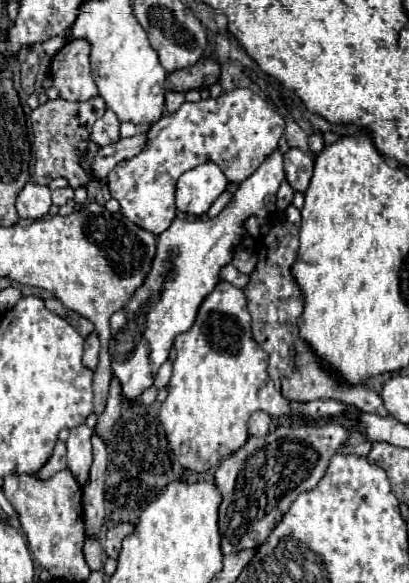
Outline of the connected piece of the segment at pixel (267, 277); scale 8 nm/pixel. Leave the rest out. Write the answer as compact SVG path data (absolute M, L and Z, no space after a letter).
M287 207L283 215L279 215L283 219L277 219L271 223L271 229L265 237L261 237L255 245L255 253L257 253L257 267L255 271L251 273L251 283L245 287L245 297L247 297L247 309L253 317L253 337L255 341L269 353L269 377L281 385L281 393L291 399L291 401L317 401L317 399L335 399L335 401L341 401L341 403L347 403L347 405L353 405L357 407L359 411L367 411L367 413L377 413L377 415L387 415L387 409L383 407L383 401L379 397L377 391L369 389L367 385L351 385L351 383L345 383L337 377L335 369L327 367L323 363L323 359L309 347L309 343L305 343L299 335L299 329L297 329L297 319L301 317L303 313L303 291L299 289L291 269L293 265L297 263L299 255L297 255L297 249L299 249L299 229L301 229L301 213L299 209L295 207Z

